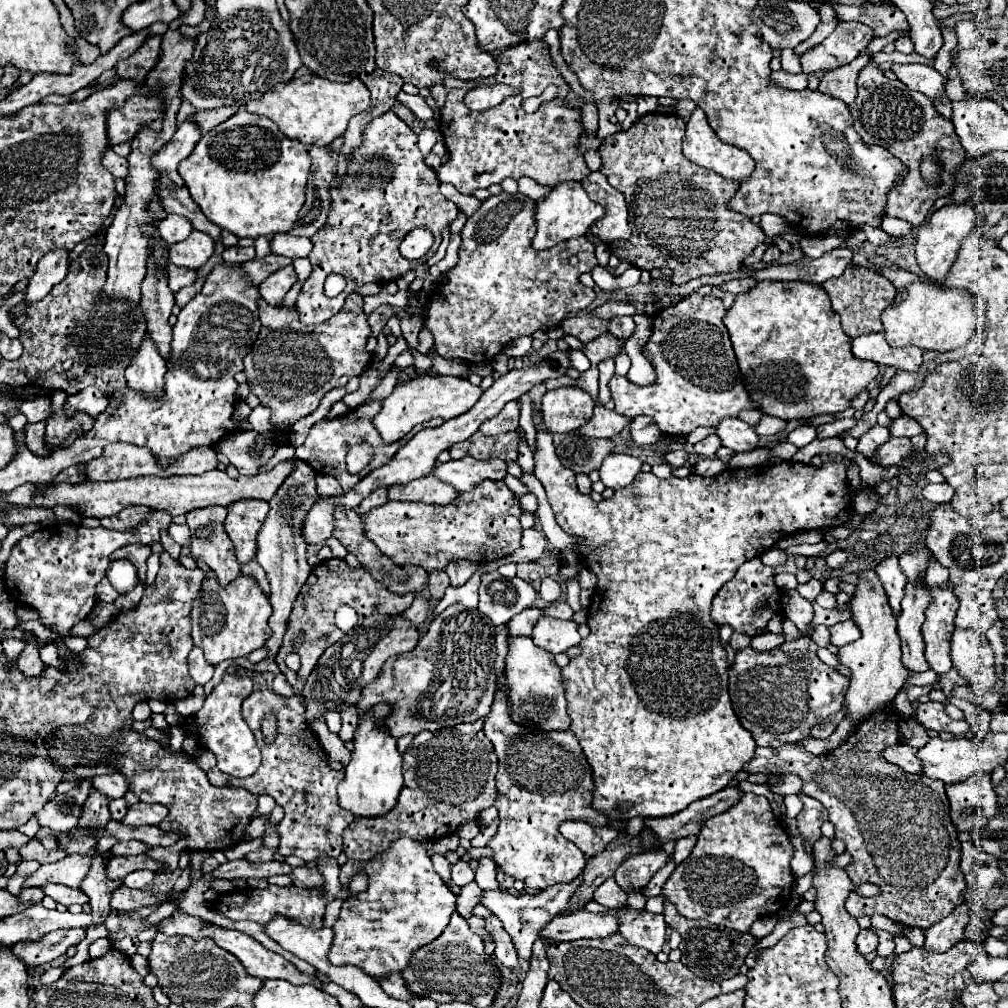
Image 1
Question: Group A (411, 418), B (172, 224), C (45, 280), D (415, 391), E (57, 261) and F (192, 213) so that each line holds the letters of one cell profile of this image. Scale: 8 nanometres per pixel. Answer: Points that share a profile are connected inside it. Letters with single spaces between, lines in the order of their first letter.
A D
B
C E
F

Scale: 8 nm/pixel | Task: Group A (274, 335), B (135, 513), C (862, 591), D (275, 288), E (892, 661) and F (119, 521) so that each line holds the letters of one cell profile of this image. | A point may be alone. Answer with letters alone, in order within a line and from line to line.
A
B F
C E
D

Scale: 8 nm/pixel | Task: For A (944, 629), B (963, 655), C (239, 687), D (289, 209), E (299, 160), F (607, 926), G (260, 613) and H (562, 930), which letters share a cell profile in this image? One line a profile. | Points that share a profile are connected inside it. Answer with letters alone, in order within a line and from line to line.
A
B
C
D E
F H
G

